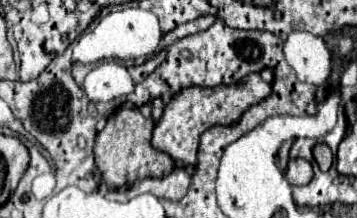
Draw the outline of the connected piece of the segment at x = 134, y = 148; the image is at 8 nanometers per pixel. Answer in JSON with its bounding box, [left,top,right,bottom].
[94,109,174,187]

